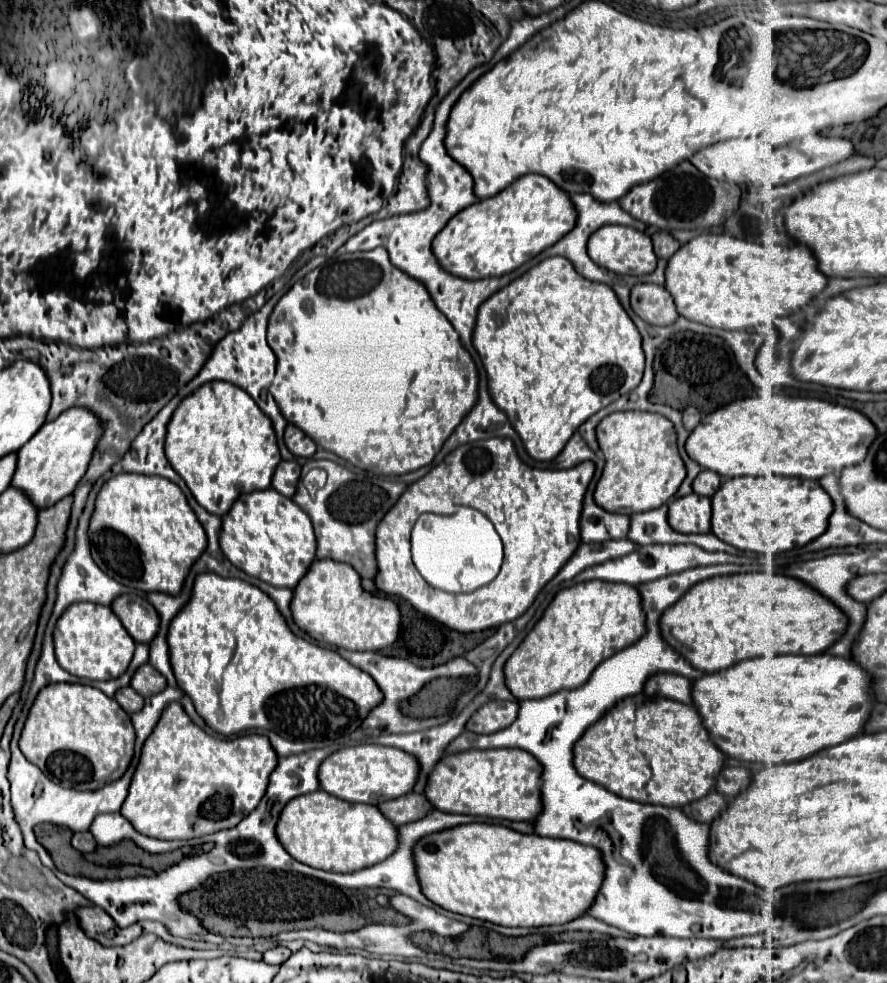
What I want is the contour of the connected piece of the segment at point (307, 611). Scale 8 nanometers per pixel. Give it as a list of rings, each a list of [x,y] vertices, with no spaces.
[[[315,560],[293,592],[295,596],[291,602],[291,612],[297,626],[319,642],[363,652],[387,648],[399,638],[399,606],[391,598],[365,592],[361,586],[361,576],[349,564],[335,564],[335,560]]]

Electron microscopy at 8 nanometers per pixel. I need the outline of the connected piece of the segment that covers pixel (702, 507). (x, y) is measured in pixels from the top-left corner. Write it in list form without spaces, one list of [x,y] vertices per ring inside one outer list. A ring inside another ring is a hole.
[[[699,494],[677,498],[669,504],[669,524],[684,534],[708,533],[711,528],[711,499]]]

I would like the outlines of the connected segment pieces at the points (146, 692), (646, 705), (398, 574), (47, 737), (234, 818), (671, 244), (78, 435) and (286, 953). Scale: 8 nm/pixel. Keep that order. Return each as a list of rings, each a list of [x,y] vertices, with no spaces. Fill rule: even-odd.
[[[143,664],[135,672],[131,688],[135,688],[143,698],[151,698],[167,688],[167,680],[163,680],[163,674],[159,674],[151,664]]]
[[[637,694],[621,700],[583,734],[583,738],[575,744],[573,762],[579,774],[601,784],[603,788],[609,788],[613,794],[631,798],[635,802],[683,808],[685,804],[701,800],[715,790],[717,776],[725,768],[725,754],[711,744],[711,734],[707,728],[703,728],[703,720],[695,706]]]
[[[489,438],[479,440],[471,444],[463,444],[455,448],[441,464],[437,464],[429,474],[425,474],[421,480],[411,484],[399,502],[391,508],[391,512],[385,514],[385,518],[377,526],[377,564],[379,572],[375,578],[375,584],[381,592],[391,596],[405,598],[415,610],[421,614],[453,628],[459,632],[479,632],[487,628],[497,628],[505,622],[513,622],[519,616],[527,612],[527,608],[533,604],[535,596],[541,592],[541,588],[559,572],[559,568],[575,554],[575,548],[579,546],[579,512],[583,512],[583,496],[587,492],[589,482],[593,480],[595,464],[583,462],[569,470],[531,470],[527,468],[513,446],[509,438]],[[449,504],[457,506],[471,506],[479,512],[483,512],[495,526],[497,534],[503,540],[505,546],[505,560],[501,566],[501,572],[497,578],[469,594],[449,594],[437,588],[431,588],[421,574],[417,572],[413,560],[411,560],[411,530],[417,522],[417,518],[425,512],[433,514],[449,514]]]
[[[83,684],[45,686],[25,722],[19,748],[43,774],[71,790],[95,792],[119,780],[135,754],[135,728],[117,700]]]
[[[171,702],[157,722],[153,734],[143,744],[141,762],[129,786],[129,796],[121,808],[121,814],[135,826],[137,832],[153,838],[189,840],[195,836],[207,836],[219,830],[227,830],[239,824],[243,816],[257,808],[277,762],[277,752],[271,748],[267,736],[249,734],[235,740],[213,738],[205,734],[197,724],[193,724],[179,702]]]
[[[665,232],[653,234],[653,248],[655,248],[655,254],[657,254],[659,258],[663,258],[663,260],[669,260],[669,258],[677,252],[679,246],[681,246],[681,244],[679,244],[673,236],[669,236],[669,234],[665,234]]]
[[[69,408],[57,420],[45,422],[43,428],[17,452],[19,462],[11,486],[21,488],[31,496],[37,508],[47,508],[63,496],[73,494],[79,480],[85,476],[95,448],[103,436],[103,420],[95,418],[89,408]]]
[[[275,946],[275,948],[269,948],[265,954],[263,954],[263,960],[267,964],[283,964],[287,958],[291,956],[291,950],[285,948],[285,946]]]

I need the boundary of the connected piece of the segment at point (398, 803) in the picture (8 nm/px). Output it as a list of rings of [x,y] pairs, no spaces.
[[[407,794],[395,800],[387,800],[379,804],[379,810],[397,826],[411,824],[415,820],[421,820],[421,816],[427,816],[427,812],[435,810],[433,804],[423,794]]]

